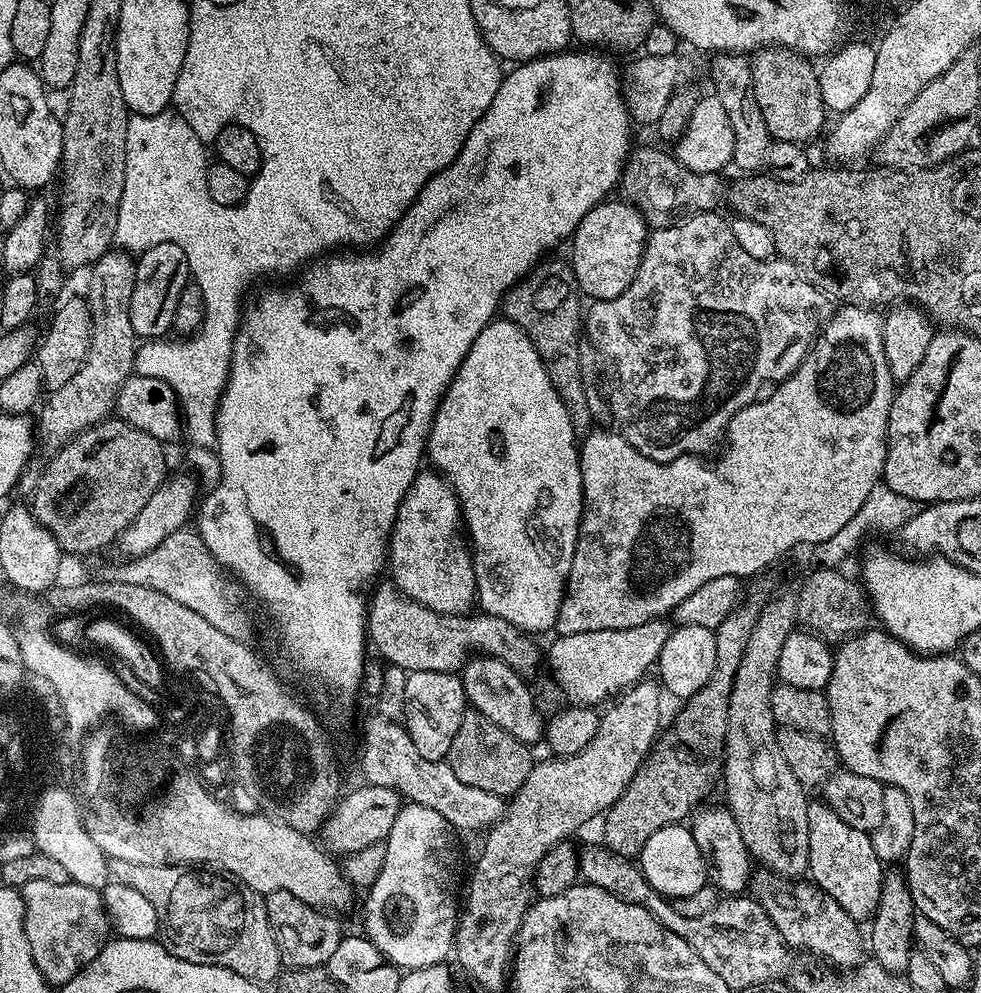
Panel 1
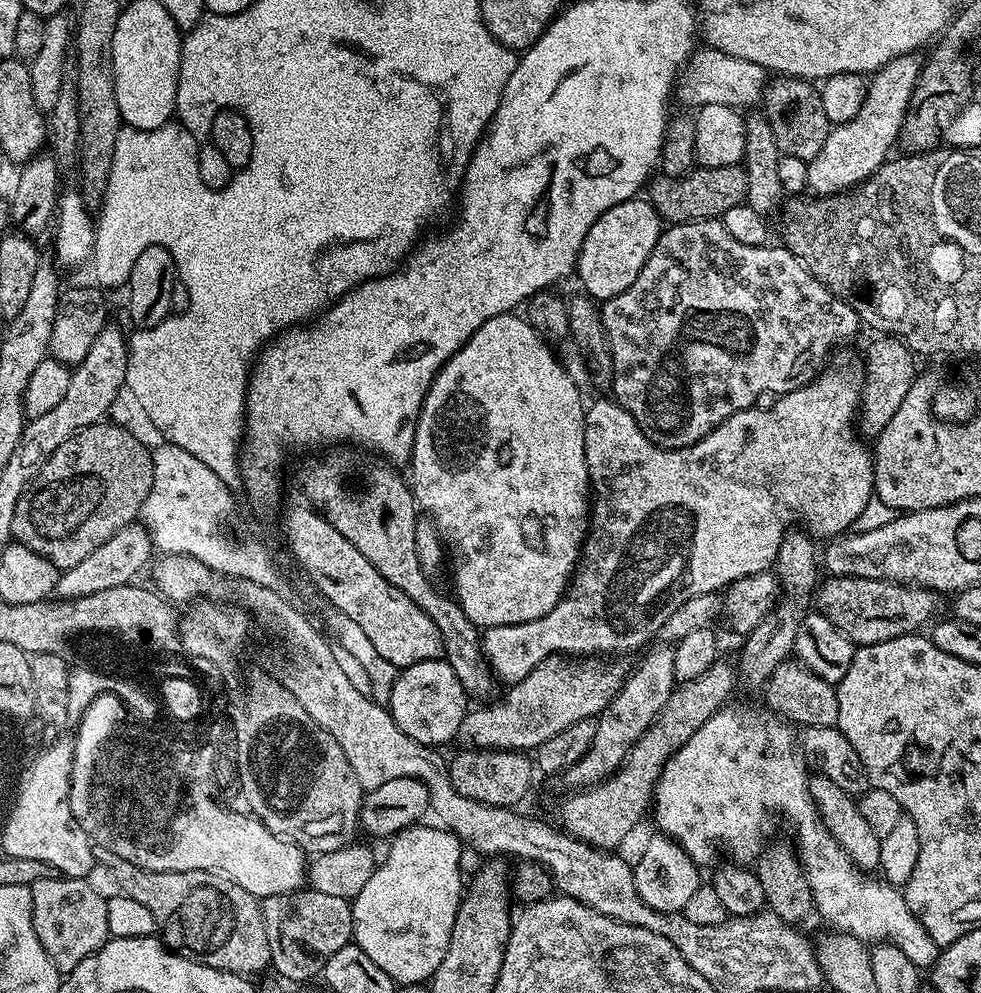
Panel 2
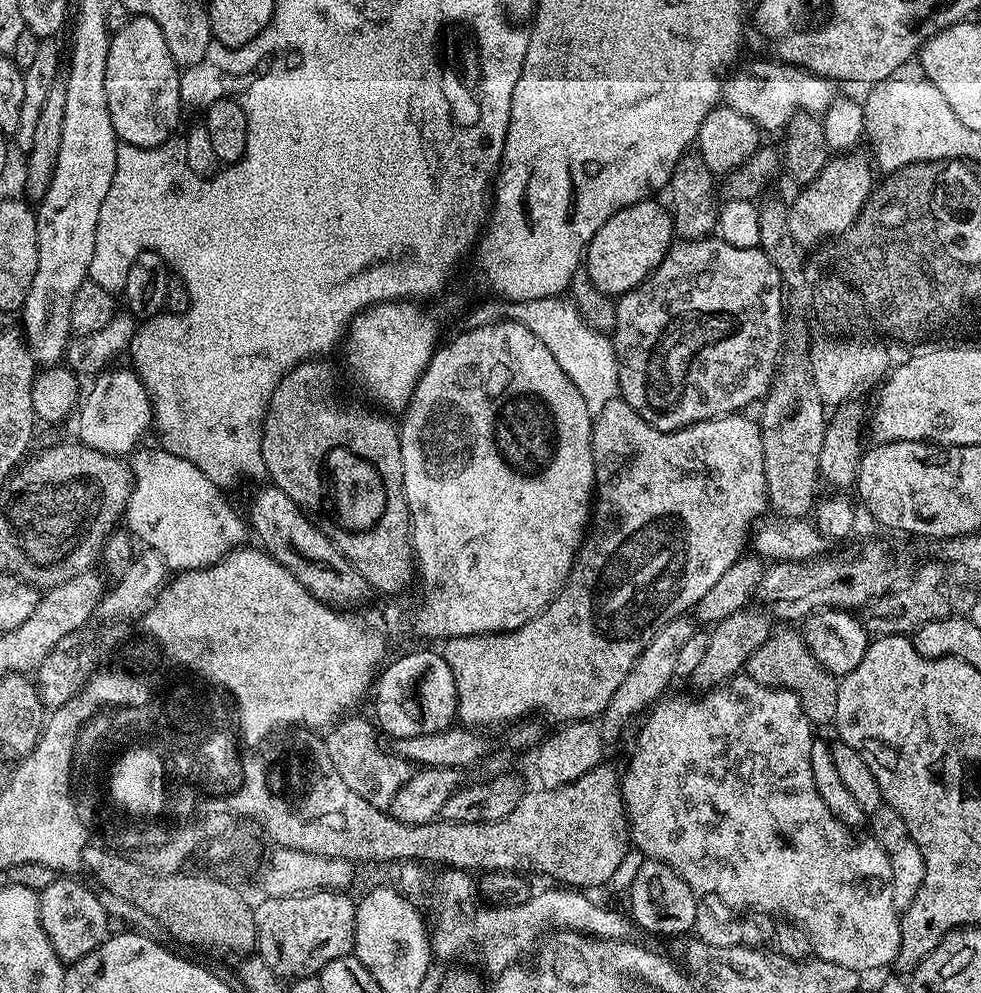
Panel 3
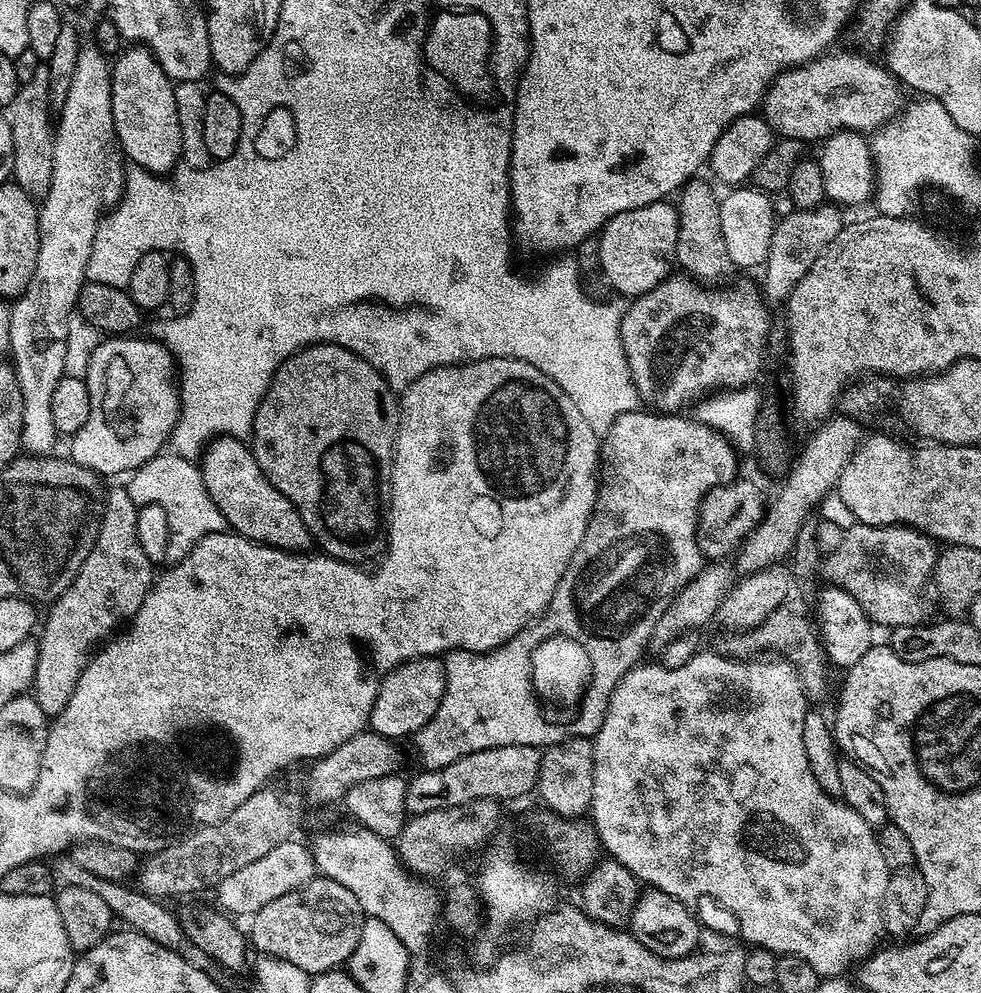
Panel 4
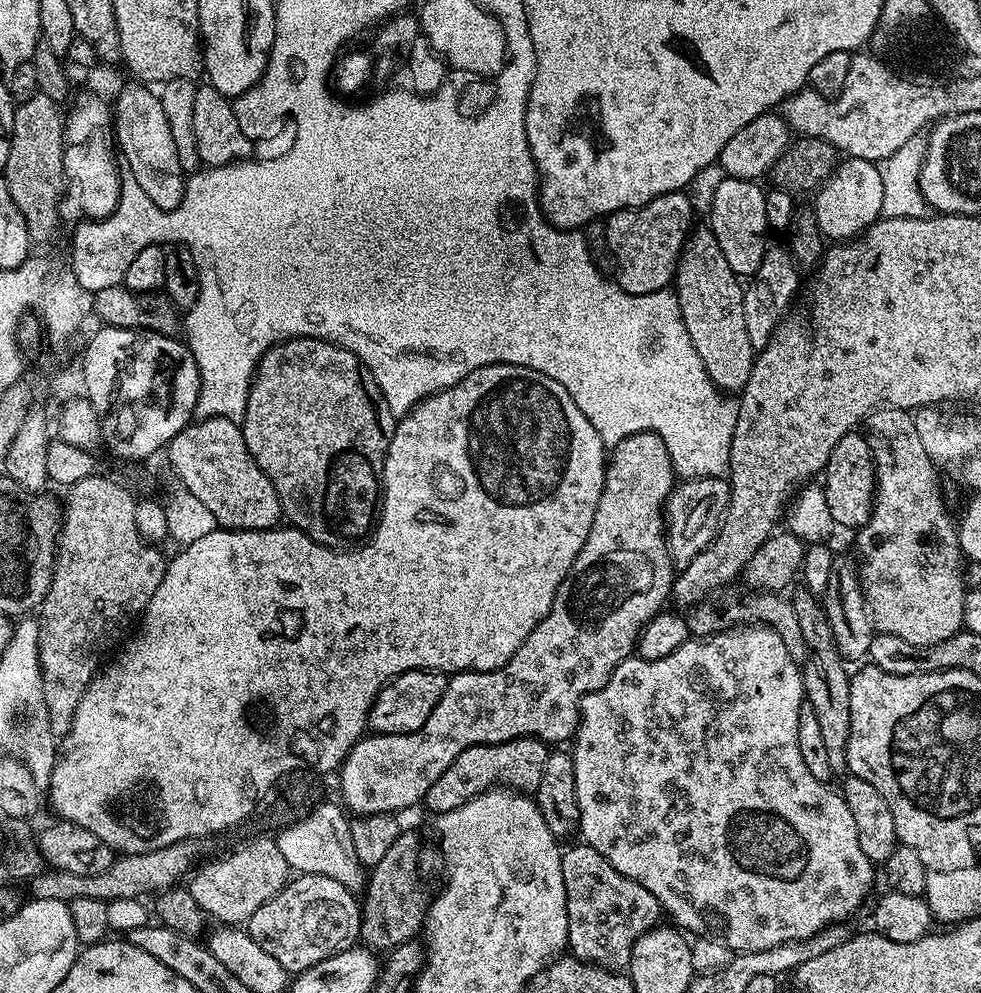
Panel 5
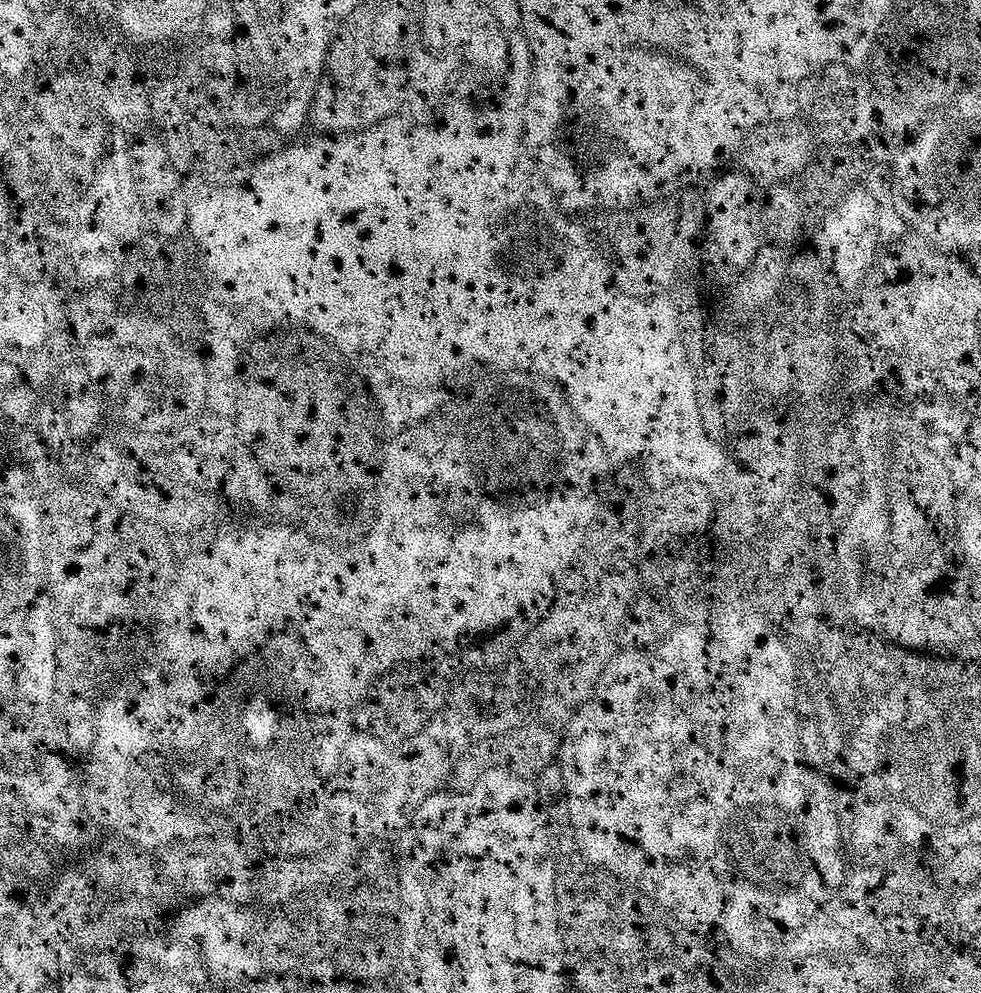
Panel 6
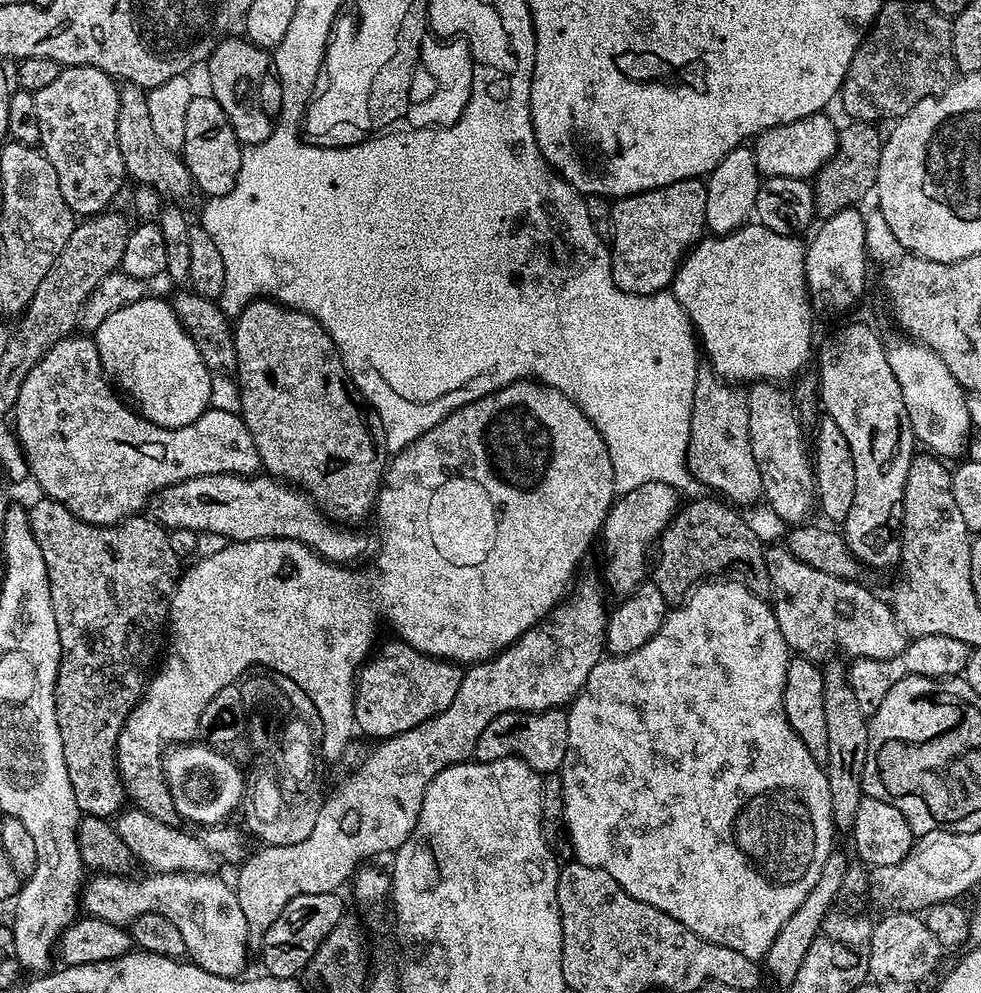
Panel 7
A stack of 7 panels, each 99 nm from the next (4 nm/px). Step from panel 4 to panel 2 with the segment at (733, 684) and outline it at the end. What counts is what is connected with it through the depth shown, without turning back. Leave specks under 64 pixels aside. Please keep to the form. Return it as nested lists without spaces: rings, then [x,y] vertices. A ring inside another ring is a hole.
[[[729,702],[719,708],[700,727],[698,734],[694,734],[694,738],[690,738],[690,742],[686,742],[686,746],[679,748],[666,762],[654,793],[656,824],[660,827],[657,829],[669,840],[680,844],[698,866],[705,866],[715,858],[716,844],[721,844],[736,859],[733,861],[737,865],[744,866],[749,863],[747,860],[758,861],[765,847],[764,808],[768,812],[785,816],[796,835],[794,852],[808,879],[815,915],[820,915],[832,927],[829,929],[833,933],[853,936],[868,946],[893,944],[902,950],[902,954],[906,954],[906,958],[910,958],[910,962],[914,962],[916,968],[931,969],[936,963],[938,946],[910,914],[903,891],[897,885],[889,884],[887,880],[875,875],[872,877],[872,874],[857,868],[820,821],[820,813],[810,798],[810,769],[804,763],[804,755],[800,753],[797,729],[775,712],[768,711],[767,707],[755,708],[752,704],[736,703]]]

